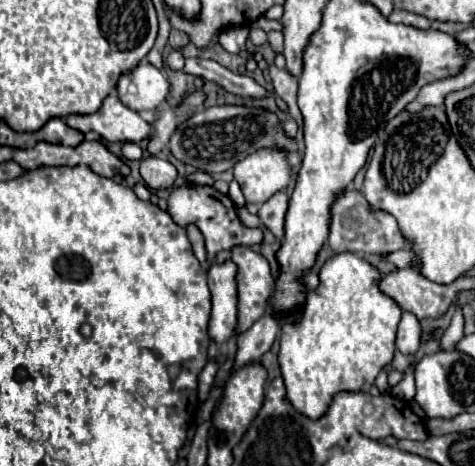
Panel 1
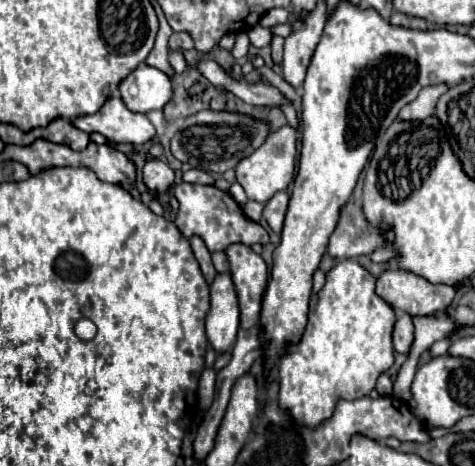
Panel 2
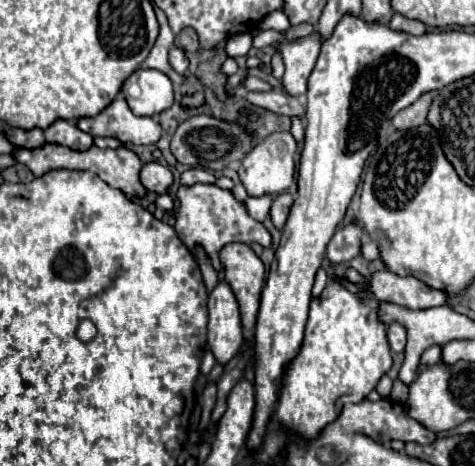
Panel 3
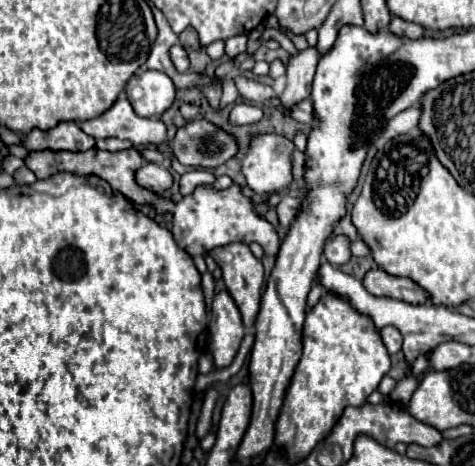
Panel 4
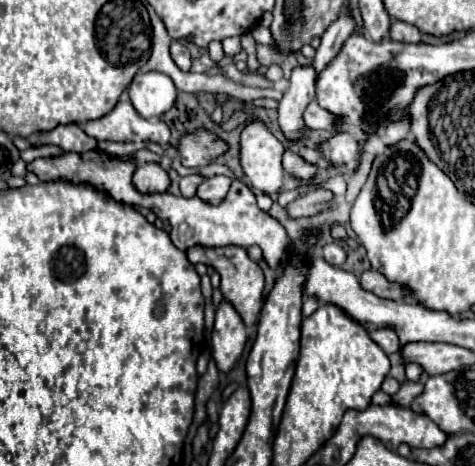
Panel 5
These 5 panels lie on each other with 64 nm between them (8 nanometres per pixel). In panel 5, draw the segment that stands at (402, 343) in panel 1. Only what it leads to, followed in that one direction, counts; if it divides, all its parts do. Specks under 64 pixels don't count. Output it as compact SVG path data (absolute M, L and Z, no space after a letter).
M382 328L370 334L372 340L386 352L386 354L394 354L400 350L400 340L396 336L396 332L392 328Z

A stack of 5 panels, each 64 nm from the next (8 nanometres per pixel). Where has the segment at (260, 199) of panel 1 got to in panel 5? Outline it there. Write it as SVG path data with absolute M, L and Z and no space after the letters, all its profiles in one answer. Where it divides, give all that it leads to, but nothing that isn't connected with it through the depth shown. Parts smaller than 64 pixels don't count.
M246 126L242 130L242 140L240 140L240 162L242 170L250 182L252 188L262 190L264 194L276 194L284 182L284 168L282 168L282 154L286 146L266 128L266 126Z

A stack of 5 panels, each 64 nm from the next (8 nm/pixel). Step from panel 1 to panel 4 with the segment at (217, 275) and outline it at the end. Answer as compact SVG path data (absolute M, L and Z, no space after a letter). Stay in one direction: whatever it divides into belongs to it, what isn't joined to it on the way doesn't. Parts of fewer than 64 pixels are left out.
M226 290L214 294L212 298L212 318L208 332L216 368L230 366L244 338L244 326L236 302Z

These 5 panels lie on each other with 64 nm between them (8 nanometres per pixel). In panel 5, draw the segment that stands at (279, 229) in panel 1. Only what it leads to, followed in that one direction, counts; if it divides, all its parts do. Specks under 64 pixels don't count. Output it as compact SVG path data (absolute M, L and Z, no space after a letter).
M314 190L306 196L300 196L296 200L292 200L286 206L286 214L288 218L300 218L300 216L314 216L318 212L322 212L324 208L330 206L332 200L332 192L330 190Z

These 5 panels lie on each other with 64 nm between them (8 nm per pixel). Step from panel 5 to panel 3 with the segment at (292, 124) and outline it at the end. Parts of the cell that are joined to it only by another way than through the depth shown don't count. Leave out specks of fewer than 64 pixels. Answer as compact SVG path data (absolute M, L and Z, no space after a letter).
M314 30L312 34L296 40L286 40L280 44L284 56L284 92L290 96L298 96L306 92L308 76L316 64L316 56L320 54L320 34Z

